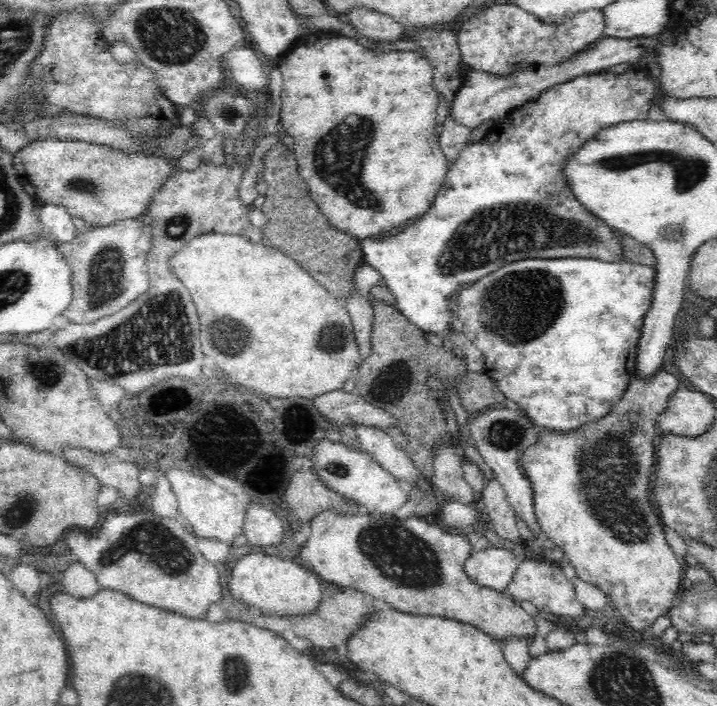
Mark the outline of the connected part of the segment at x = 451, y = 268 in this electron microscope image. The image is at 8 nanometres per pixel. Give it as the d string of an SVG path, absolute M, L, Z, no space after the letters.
M634 69L620 74L610 73L608 70L584 74L547 88L535 100L514 109L504 120L494 123L490 132L488 132L488 136L482 142L467 144L456 160L449 165L449 171L445 176L442 188L438 191L436 200L432 201L432 206L426 214L422 214L420 218L408 224L407 229L396 235L386 238L375 236L375 240L370 236L370 238L364 238L360 242L364 260L381 274L381 278L387 284L387 289L394 295L395 307L410 323L419 327L420 331L443 335L450 330L452 320L450 317L451 310L448 306L450 306L450 297L454 291L469 283L476 282L484 275L494 272L494 270L498 270L505 263L524 260L524 258L597 258L606 262L628 261L623 258L622 242L614 236L612 227L606 225L604 220L592 214L578 201L578 197L574 195L574 191L568 185L568 179L564 175L564 166L566 166L570 154L574 154L580 146L584 146L584 142L596 136L596 132L600 132L600 129L604 130L612 124L618 124L618 122L648 119L648 112L652 108L652 100L656 96L656 89L655 79Z

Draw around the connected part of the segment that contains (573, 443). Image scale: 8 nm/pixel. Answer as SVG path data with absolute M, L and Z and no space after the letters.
M663 369L656 372L652 378L641 380L639 376L633 376L629 382L626 392L622 394L620 402L604 418L600 420L592 420L586 424L570 430L570 432L561 432L561 430L545 429L539 434L539 440L533 446L530 446L526 451L522 452L518 457L518 464L521 466L522 472L532 482L534 488L534 507L535 516L537 517L539 526L544 532L544 536L550 538L554 544L563 550L565 558L571 563L578 575L578 578L592 583L598 589L604 591L609 600L613 603L618 612L623 614L625 624L633 628L635 631L642 631L646 626L650 626L656 622L656 618L662 614L667 614L674 604L674 599L678 596L678 591L681 589L680 580L680 562L674 555L674 551L666 543L664 539L664 530L662 524L658 520L658 514L652 508L650 496L648 496L648 488L650 488L650 470L654 464L654 436L657 433L656 420L658 416L666 410L670 396L680 388L680 380Z

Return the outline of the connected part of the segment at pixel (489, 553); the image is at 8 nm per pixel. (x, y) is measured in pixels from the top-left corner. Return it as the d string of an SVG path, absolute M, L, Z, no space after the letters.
M491 546L473 551L464 564L464 570L476 585L491 589L494 593L507 592L519 565L515 555L512 547L505 549Z

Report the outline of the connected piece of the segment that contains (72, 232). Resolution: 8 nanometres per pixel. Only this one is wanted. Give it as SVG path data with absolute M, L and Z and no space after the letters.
M46 204L39 212L45 231L57 243L69 243L79 233L72 223L72 215L62 205Z

